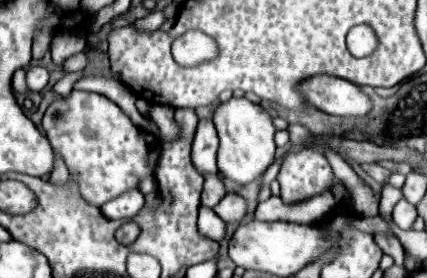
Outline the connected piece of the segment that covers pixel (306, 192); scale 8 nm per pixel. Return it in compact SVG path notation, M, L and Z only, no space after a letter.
M305 148L295 153L288 151L282 157L276 179L282 189L280 197L286 203L296 203L326 191L332 177L334 173L326 157L318 151Z

